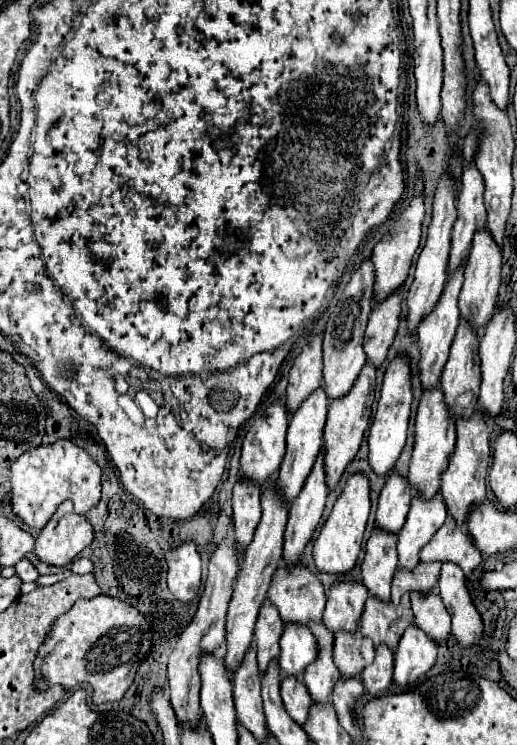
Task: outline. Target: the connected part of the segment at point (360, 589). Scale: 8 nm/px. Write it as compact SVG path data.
M358 581L334 583L330 587L328 599L326 599L326 609L324 609L322 621L334 633L340 629L356 631L366 599L368 599L368 591L362 583L358 583Z

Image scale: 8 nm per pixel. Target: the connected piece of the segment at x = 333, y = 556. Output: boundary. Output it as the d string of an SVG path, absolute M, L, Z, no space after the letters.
M350 473L346 479L346 487L338 495L330 517L326 519L316 543L314 543L314 561L318 571L326 573L344 573L356 565L366 521L370 513L370 485L364 473Z

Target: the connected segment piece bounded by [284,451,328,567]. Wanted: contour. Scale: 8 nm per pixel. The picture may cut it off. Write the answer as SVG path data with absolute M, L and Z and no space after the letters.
M320 451L310 475L304 481L304 489L290 503L290 517L284 535L284 561L288 567L296 565L322 517L328 495L324 475L326 473L322 473L322 451Z

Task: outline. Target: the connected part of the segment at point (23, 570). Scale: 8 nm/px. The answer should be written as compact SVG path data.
M22 559L22 561L18 561L16 565L14 565L14 575L16 577L20 577L20 581L24 581L24 583L34 583L40 575L38 575L38 571L34 569L34 565L28 561L28 559Z

